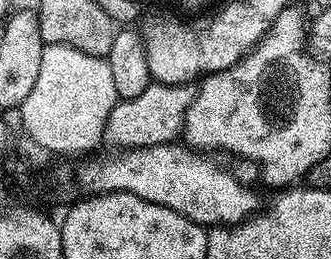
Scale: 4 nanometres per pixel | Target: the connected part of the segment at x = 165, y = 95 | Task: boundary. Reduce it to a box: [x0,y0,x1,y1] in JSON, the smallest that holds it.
[105,81,193,149]

